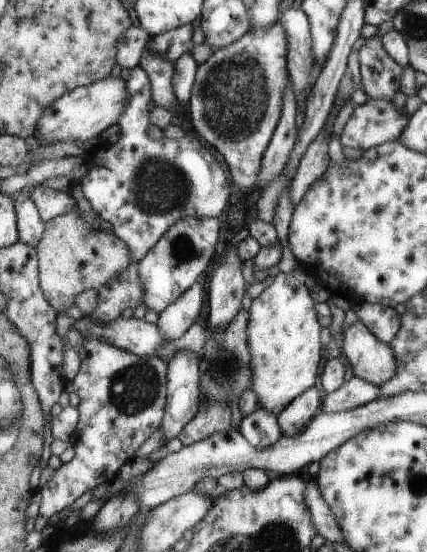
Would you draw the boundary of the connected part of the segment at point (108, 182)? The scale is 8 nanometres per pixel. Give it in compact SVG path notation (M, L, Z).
M137 65L131 69L127 81L128 105L125 105L124 112L121 113L120 120L116 122L118 126L118 140L115 143L101 142L81 156L83 159L83 167L85 173L79 179L69 180L69 191L80 183L83 197L89 202L92 211L98 215L102 221L106 221L111 226L112 235L123 241L125 247L129 249L129 265L121 271L115 273L103 285L99 285L95 289L97 293L97 305L91 313L83 313L83 319L101 323L102 326L108 325L109 321L120 317L121 311L124 309L135 309L141 304L143 297L143 289L141 289L141 281L137 277L137 261L153 248L158 240L167 232L168 228L175 221L183 219L183 217L209 217L217 218L217 215L223 213L225 205L227 205L227 197L231 193L231 183L227 181L221 165L217 163L217 159L211 159L207 147L203 147L191 130L189 121L184 115L181 127L188 133L179 139L157 139L151 141L145 135L147 129L147 103L151 101L149 93L149 81L145 71L139 69Z

